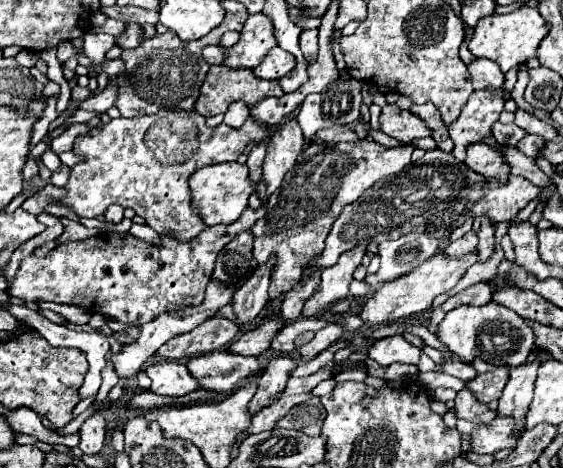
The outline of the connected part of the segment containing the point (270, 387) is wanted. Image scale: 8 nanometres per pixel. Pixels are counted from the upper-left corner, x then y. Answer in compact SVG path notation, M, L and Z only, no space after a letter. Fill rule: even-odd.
M283 354L281 358L273 358L269 362L269 366L265 368L263 376L259 378L259 388L253 396L253 400L249 402L249 412L255 414L259 412L263 406L269 406L275 402L275 394L279 394L287 380L291 378L291 372L297 368L297 360L295 356Z

